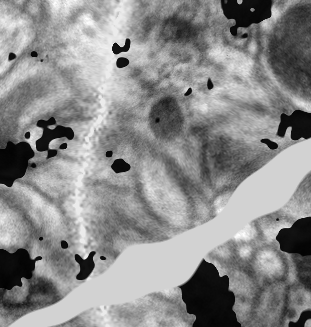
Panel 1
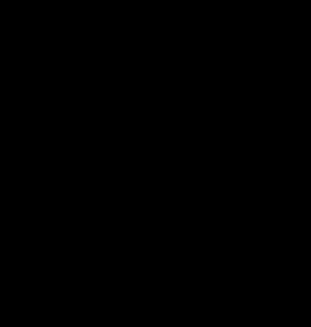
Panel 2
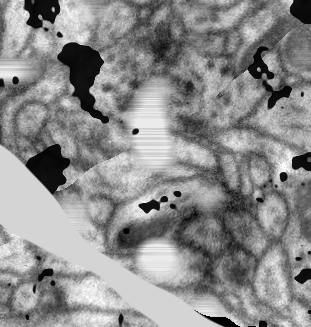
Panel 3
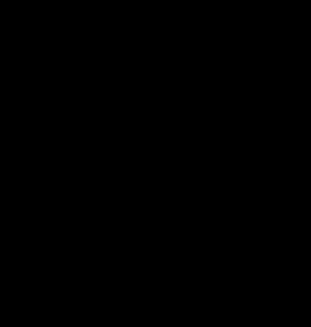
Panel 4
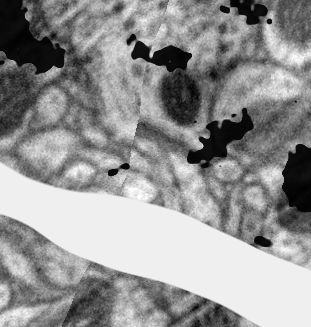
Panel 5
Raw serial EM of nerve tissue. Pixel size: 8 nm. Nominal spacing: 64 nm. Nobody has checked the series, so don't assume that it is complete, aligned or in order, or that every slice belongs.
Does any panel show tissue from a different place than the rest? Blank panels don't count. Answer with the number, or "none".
none

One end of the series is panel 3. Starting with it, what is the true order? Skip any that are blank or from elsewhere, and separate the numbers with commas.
3, 1, 5

